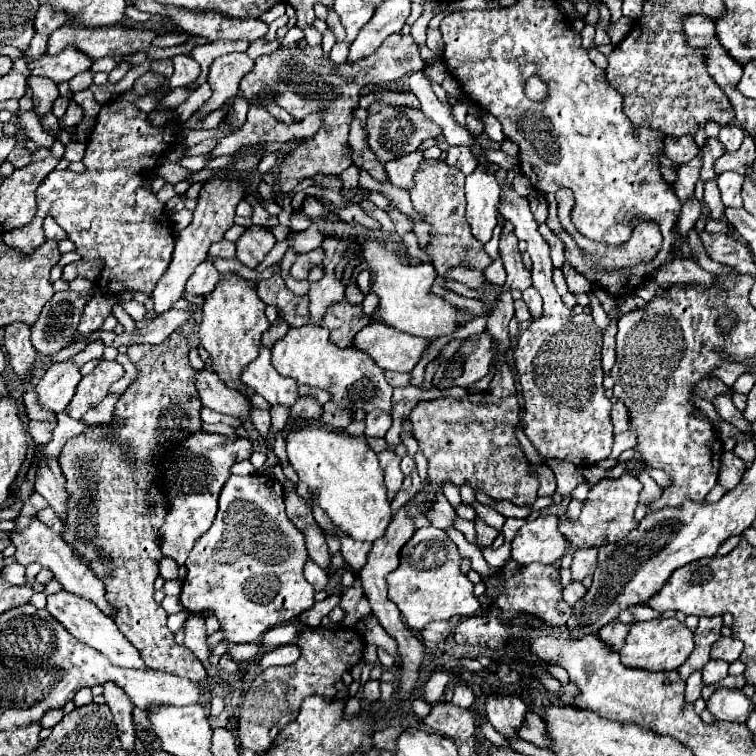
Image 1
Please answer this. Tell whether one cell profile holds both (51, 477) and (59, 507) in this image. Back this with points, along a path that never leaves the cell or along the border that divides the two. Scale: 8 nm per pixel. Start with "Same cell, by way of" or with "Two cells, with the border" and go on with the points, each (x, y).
Same cell, by way of (54, 492)

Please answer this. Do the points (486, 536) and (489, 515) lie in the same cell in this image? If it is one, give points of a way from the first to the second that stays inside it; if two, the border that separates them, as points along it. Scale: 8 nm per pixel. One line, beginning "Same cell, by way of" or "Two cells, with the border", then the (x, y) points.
Two cells, with the border (476, 518), (483, 520), (485, 524), (488, 524), (489, 526), (492, 526), (493, 528), (496, 528), (499, 532), (501, 532)

